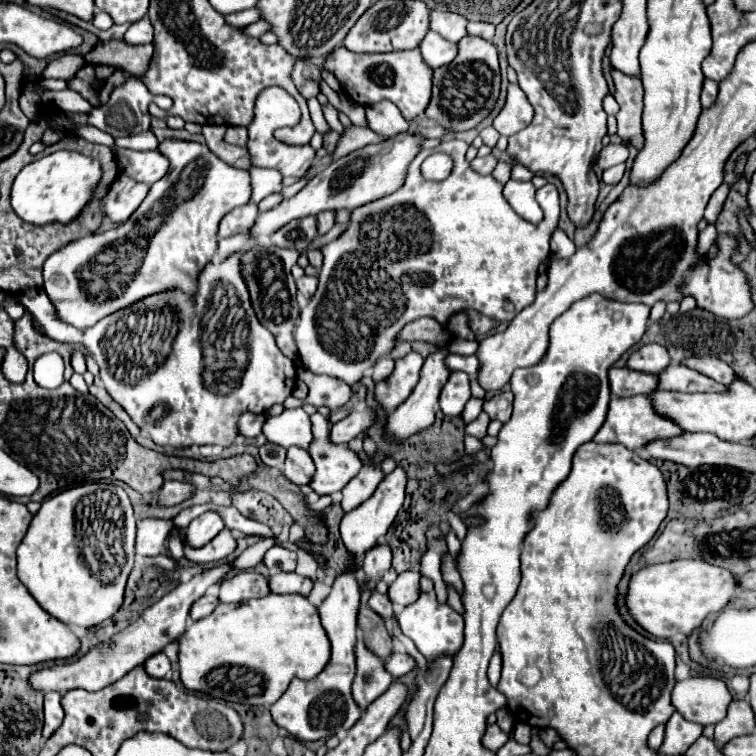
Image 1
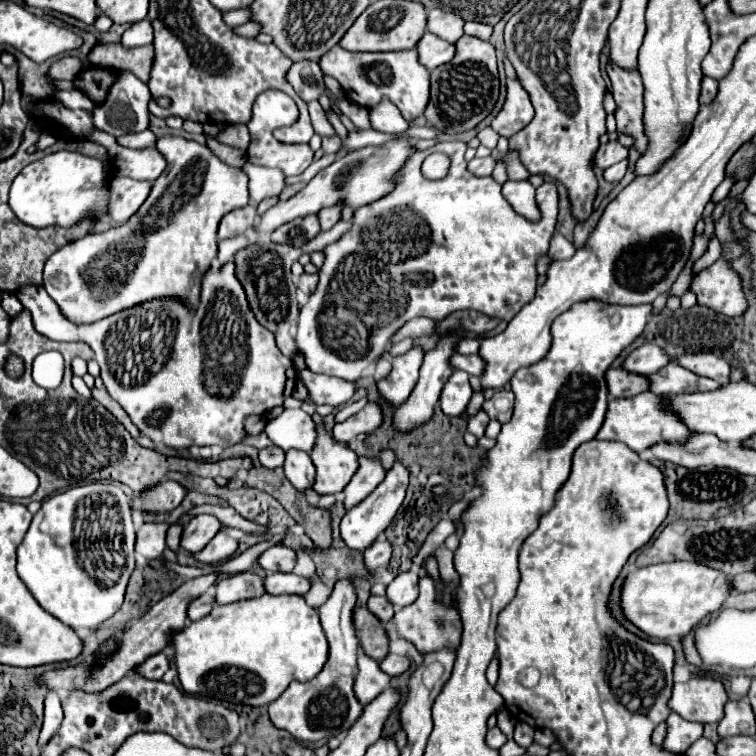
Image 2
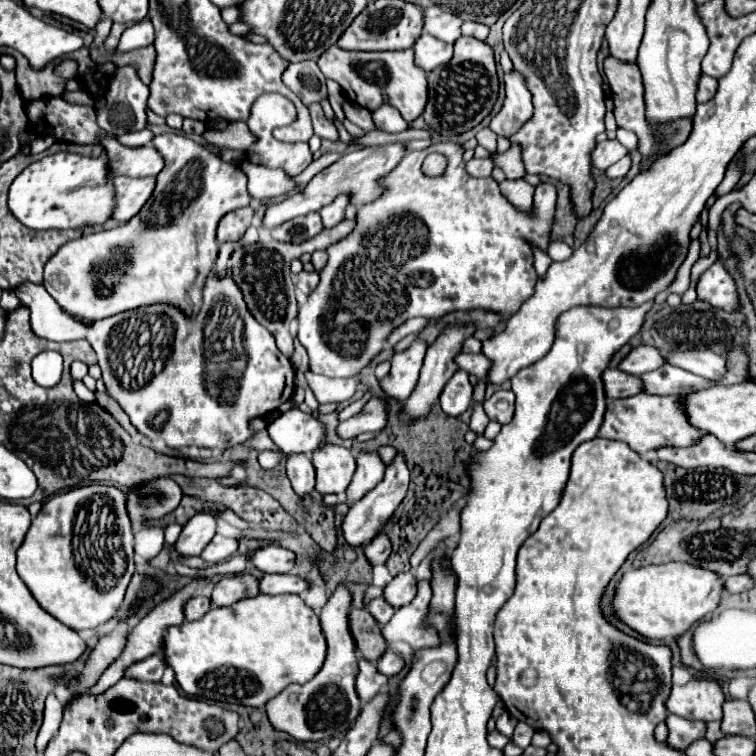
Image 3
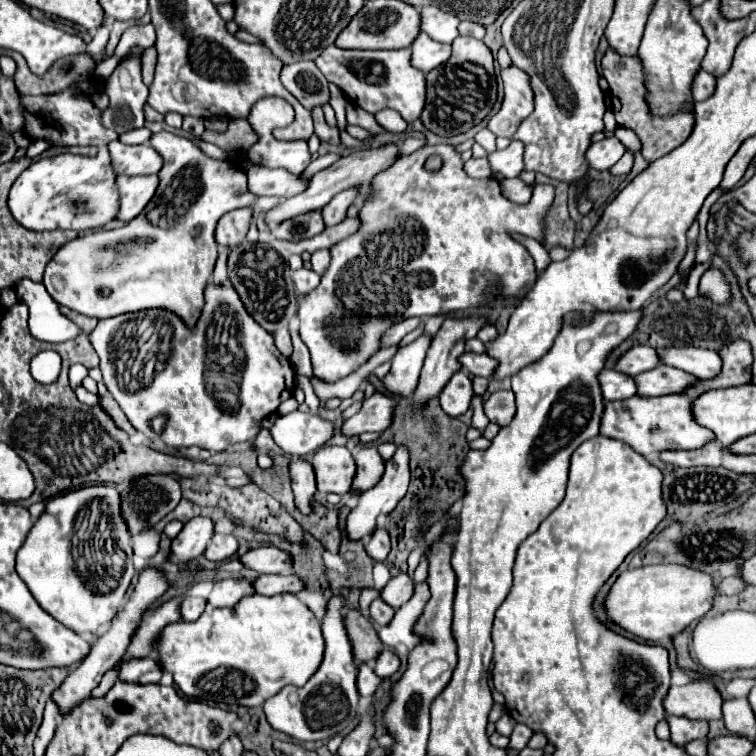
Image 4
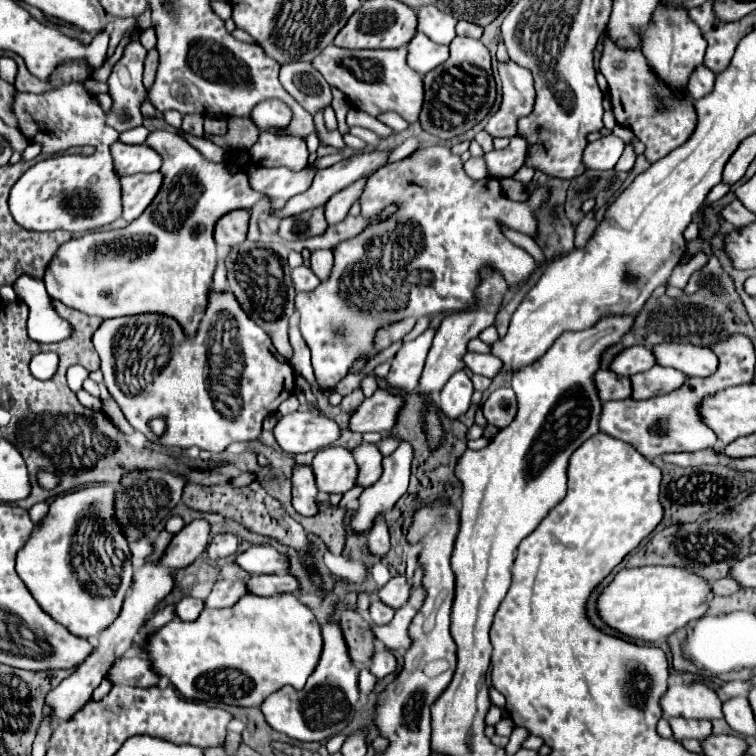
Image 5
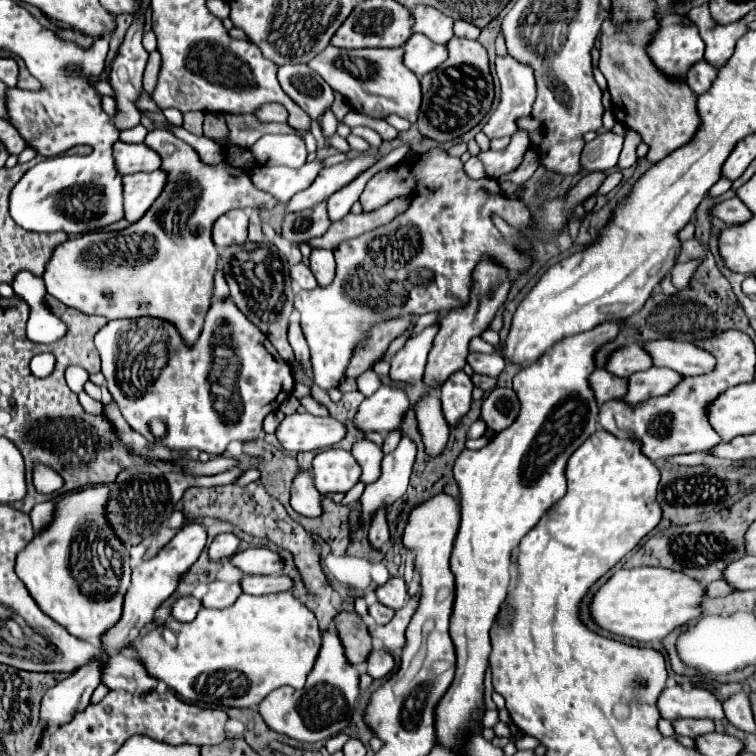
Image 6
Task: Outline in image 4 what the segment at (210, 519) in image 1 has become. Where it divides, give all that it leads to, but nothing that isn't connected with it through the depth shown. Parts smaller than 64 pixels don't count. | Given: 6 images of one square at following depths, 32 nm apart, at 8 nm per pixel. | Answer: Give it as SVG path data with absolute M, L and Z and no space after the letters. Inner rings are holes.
M210 518L190 520L188 524L184 524L182 532L172 540L168 562L180 566L180 564L188 564L190 560L202 556L212 534L214 534L214 524Z

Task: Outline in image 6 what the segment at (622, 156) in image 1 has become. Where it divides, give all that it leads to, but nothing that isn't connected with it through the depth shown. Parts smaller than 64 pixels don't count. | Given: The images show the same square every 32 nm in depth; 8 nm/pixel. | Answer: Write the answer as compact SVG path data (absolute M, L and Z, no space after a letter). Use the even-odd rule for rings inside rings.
M612 130L598 134L592 142L588 142L582 150L580 164L584 170L612 170L618 164L618 156L622 150L622 136Z

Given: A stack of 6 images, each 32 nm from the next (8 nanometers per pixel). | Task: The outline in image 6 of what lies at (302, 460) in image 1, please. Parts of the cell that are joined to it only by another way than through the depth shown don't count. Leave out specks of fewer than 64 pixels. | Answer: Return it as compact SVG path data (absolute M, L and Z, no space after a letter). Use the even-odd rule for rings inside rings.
M302 470L294 482L292 482L292 498L290 498L290 506L306 516L306 518L318 518L322 516L324 508L322 508L322 496L320 492L314 488L314 482L310 478L310 474L306 470Z

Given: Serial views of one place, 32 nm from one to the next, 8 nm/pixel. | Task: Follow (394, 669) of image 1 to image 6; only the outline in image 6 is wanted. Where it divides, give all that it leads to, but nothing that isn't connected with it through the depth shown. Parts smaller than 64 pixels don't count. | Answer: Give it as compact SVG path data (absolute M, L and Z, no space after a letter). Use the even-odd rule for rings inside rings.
M372 650L366 660L366 672L372 678L382 678L394 668L394 658L384 650Z

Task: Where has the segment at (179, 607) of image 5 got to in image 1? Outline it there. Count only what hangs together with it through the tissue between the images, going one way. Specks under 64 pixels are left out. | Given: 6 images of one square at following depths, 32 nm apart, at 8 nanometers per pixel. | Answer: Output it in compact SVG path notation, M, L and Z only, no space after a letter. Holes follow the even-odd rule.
M204 594L200 600L196 600L196 602L192 604L192 608L190 608L190 618L192 618L192 620L200 620L200 618L208 616L208 614L216 608L216 604L218 604L218 598L216 598L216 596Z

